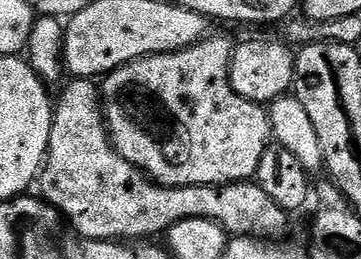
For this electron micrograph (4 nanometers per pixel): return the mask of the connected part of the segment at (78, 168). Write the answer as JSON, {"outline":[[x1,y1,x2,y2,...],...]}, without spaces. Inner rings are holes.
{"outline":[[72,78,70,80,71,84,68,85,67,88,64,89,63,93,60,95,59,99,57,97,57,102,54,104,53,107,53,114,51,116,51,132,49,133,49,145,47,146,47,158,37,176,37,188,39,187,38,194,46,201,46,203,51,204,51,206,57,208,59,210,60,216,64,220,67,219,71,222,71,227,76,236,85,238,85,239,109,239,112,241,143,241,146,240,148,237,155,237,151,235,159,235,162,236,164,233,167,232,173,225,177,225,177,221,185,221,186,219,208,219,209,221,217,221,217,225,221,225,223,228,227,230,228,236,231,237,250,237,253,239,275,239,276,237,283,237,283,235,287,231,287,219,289,219,288,212,285,212,281,209,281,205,277,205,277,201,273,201,273,197,269,197,269,193,265,193,265,189,261,189,258,183,254,181,244,181,241,183,228,183,226,185,216,185,214,187,162,187,160,183,156,183,154,179,151,178,150,175,146,175,140,167,134,167,132,163,127,161,125,157,121,157,121,153,114,147,111,143,111,135,107,131,107,120,105,118,105,108,103,106,103,96,101,94,100,88,97,86,96,80,93,79,77,79]]}

